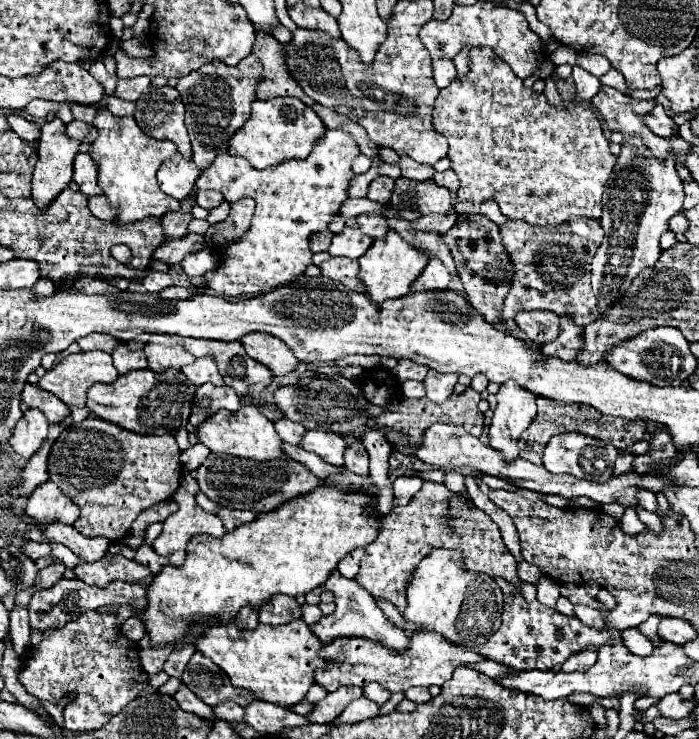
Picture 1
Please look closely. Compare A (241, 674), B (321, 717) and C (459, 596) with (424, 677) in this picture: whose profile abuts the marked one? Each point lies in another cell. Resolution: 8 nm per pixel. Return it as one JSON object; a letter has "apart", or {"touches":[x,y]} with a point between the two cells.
{"A":{"touches":[322,656]},"B":{"touches":[343,686]},"C":{"touches":[445,638]}}

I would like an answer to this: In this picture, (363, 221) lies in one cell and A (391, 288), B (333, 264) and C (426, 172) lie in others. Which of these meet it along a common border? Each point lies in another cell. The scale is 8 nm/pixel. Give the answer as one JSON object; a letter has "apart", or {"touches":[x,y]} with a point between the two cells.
{"A":{"touches":[383,236]},"B":"apart","C":"apart"}

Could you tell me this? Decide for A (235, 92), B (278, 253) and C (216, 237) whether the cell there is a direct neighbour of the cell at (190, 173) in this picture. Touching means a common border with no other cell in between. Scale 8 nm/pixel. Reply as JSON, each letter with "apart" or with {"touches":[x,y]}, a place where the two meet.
{"A":{"touches":[196,163]},"B":{"touches":[197,178]},"C":"apart"}

